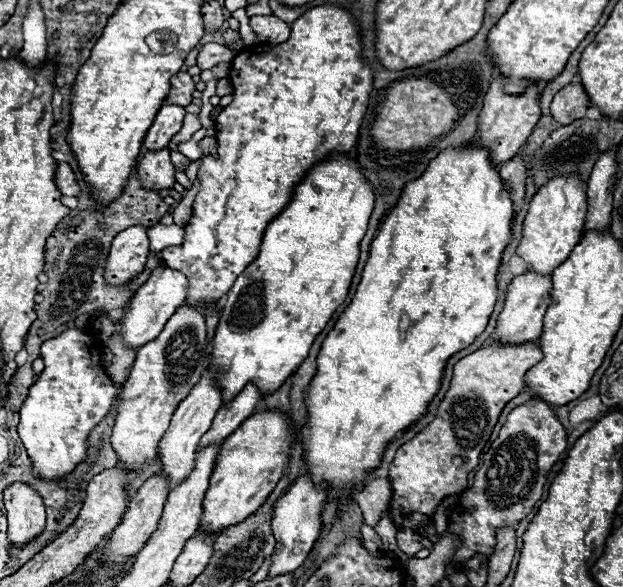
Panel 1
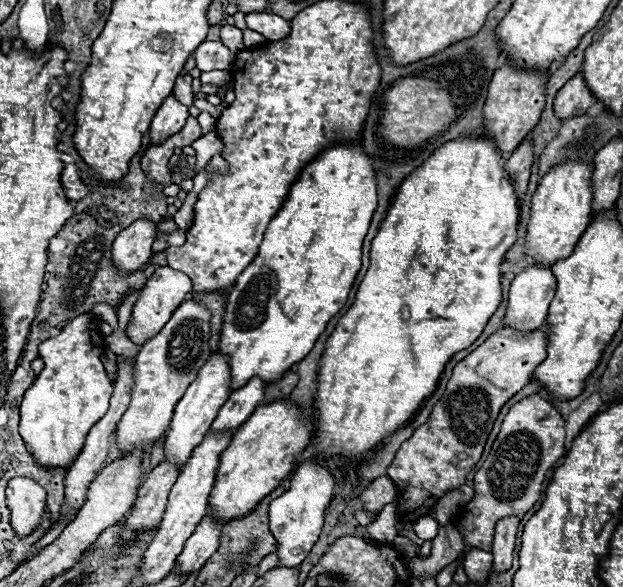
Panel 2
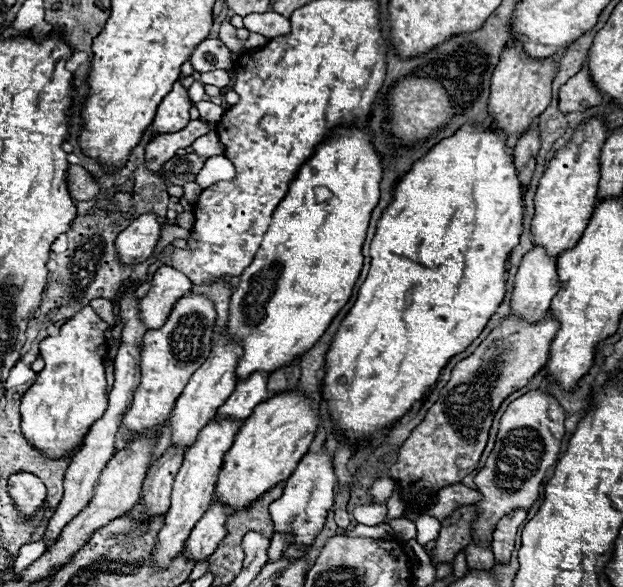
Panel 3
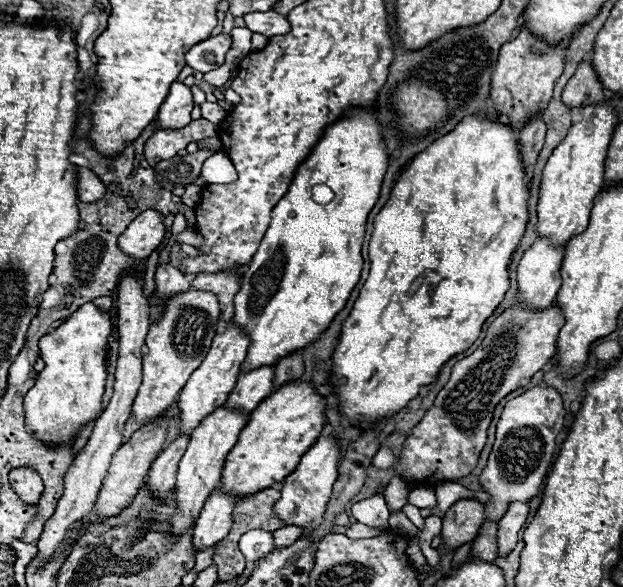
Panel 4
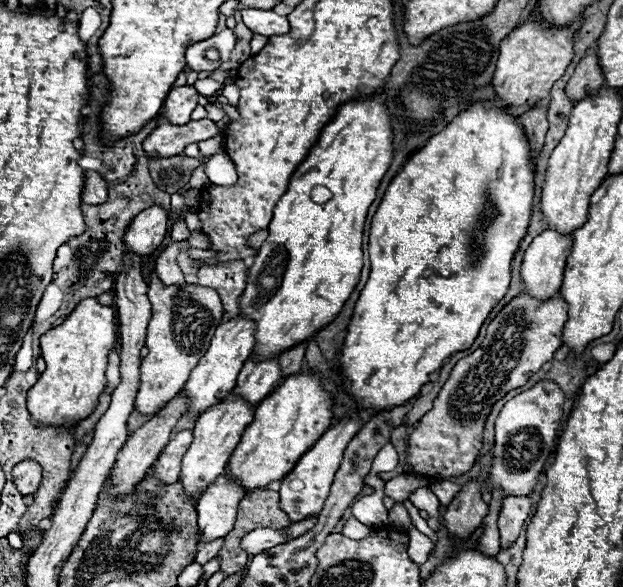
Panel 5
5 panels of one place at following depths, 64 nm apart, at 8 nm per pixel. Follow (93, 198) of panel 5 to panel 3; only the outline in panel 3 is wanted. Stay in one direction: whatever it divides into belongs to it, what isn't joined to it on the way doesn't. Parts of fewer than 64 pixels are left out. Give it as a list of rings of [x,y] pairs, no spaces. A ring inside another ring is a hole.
[[[70,164],[68,174],[70,174],[68,188],[70,188],[74,200],[92,200],[92,198],[98,196],[100,186],[96,184],[96,180],[82,166]]]

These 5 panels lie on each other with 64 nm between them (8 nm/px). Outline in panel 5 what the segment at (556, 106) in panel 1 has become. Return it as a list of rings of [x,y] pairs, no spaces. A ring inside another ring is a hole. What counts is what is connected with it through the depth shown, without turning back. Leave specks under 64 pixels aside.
[[[596,44],[588,48],[586,56],[578,62],[570,82],[566,84],[566,94],[572,102],[582,100],[584,96],[590,96],[592,92],[598,92],[598,88],[604,84],[604,74],[598,64]]]

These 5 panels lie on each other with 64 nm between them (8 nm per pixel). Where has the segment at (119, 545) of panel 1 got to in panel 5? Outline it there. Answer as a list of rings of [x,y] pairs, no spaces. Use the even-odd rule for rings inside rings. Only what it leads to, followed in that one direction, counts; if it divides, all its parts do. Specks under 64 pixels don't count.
[[[180,430],[172,436],[172,440],[168,442],[168,446],[162,450],[160,458],[156,460],[154,468],[156,468],[156,478],[164,484],[172,484],[178,480],[180,476],[180,464],[182,464],[182,456],[186,454],[186,448],[190,448],[192,444],[192,430]]]

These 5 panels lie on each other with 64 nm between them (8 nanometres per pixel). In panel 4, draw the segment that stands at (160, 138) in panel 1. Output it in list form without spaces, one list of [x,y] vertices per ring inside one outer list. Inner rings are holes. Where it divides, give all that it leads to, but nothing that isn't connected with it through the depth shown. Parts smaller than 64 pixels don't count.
[[[174,82],[170,88],[170,94],[160,106],[160,112],[156,118],[158,128],[182,128],[190,124],[192,108],[194,108],[192,90],[182,82]]]

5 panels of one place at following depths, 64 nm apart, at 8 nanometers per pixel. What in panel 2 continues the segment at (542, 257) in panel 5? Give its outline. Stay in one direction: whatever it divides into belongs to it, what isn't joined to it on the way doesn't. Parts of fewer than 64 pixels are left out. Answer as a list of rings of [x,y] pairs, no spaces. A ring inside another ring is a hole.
[[[528,262],[510,284],[504,324],[510,324],[510,328],[516,328],[516,332],[530,332],[530,328],[540,328],[546,322],[554,292],[556,278],[552,268],[546,268],[538,262]]]

